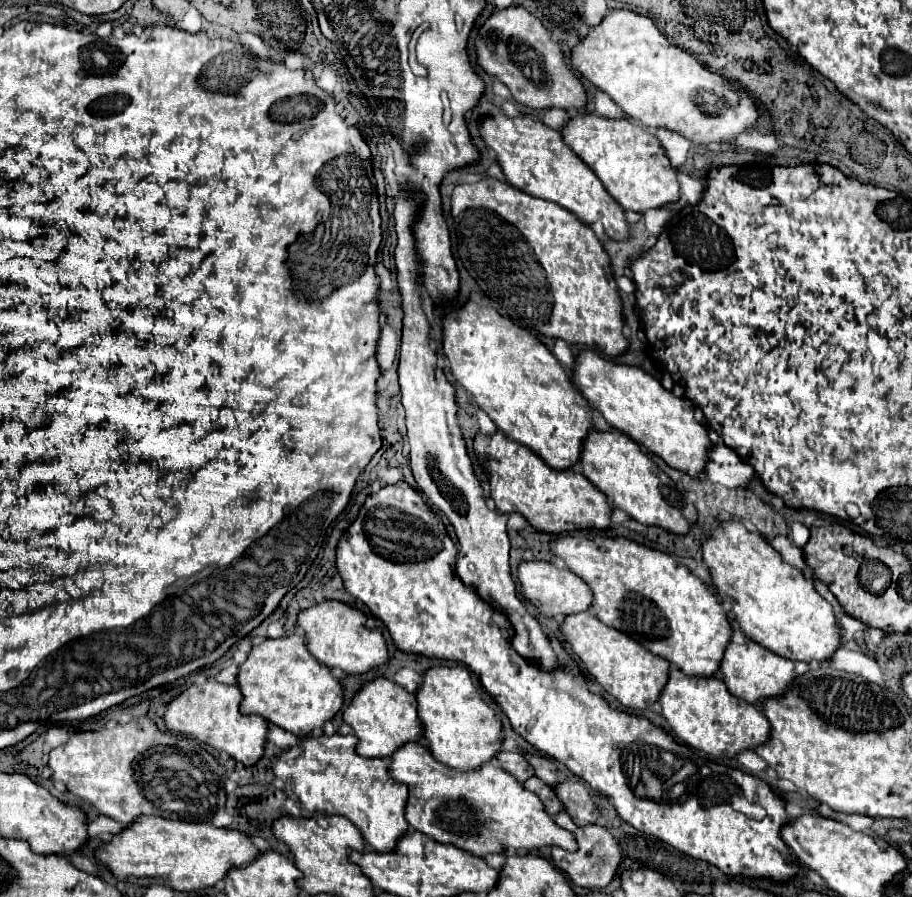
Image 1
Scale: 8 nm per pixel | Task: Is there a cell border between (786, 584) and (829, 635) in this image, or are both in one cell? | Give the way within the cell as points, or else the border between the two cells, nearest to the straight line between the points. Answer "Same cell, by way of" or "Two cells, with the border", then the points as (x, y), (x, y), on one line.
Same cell, by way of (802, 608), (804, 620), (811, 622)

